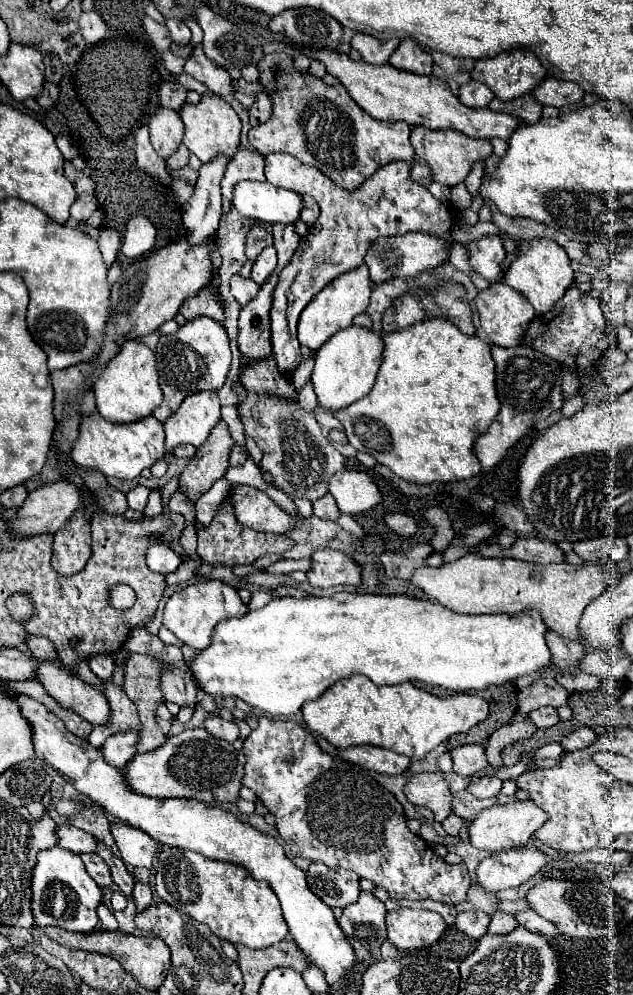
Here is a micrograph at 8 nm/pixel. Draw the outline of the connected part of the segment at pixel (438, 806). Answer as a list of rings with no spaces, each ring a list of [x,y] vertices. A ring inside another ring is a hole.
[[[417,774],[405,786],[405,796],[415,806],[427,806],[433,812],[435,822],[443,822],[451,814],[451,808],[453,808],[451,806],[453,794],[445,778],[441,778],[441,774]],[[419,790],[429,790],[431,796],[423,796],[425,792],[419,792]]]

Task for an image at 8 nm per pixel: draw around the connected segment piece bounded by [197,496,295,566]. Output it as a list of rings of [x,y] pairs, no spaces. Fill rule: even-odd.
[[[229,496],[219,504],[217,514],[213,516],[213,520],[207,526],[201,526],[197,522],[197,536],[199,536],[199,546],[197,546],[197,556],[211,564],[211,566],[219,566],[219,564],[227,564],[227,566],[237,566],[237,564],[253,564],[259,556],[275,552],[275,554],[283,554],[287,550],[291,550],[295,546],[295,542],[289,536],[279,536],[279,534],[267,534],[267,532],[257,532],[253,528],[247,528],[243,524],[239,524],[239,520],[235,518],[235,510],[233,504],[229,500]]]

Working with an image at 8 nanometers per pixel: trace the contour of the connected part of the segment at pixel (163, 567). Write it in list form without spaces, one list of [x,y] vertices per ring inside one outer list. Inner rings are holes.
[[[157,542],[157,544],[149,546],[147,554],[145,554],[145,560],[147,560],[149,570],[159,572],[159,574],[171,574],[181,564],[181,558],[169,546],[165,546],[163,542]]]

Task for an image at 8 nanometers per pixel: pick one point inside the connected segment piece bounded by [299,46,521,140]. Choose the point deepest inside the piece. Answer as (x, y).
(385, 92)

